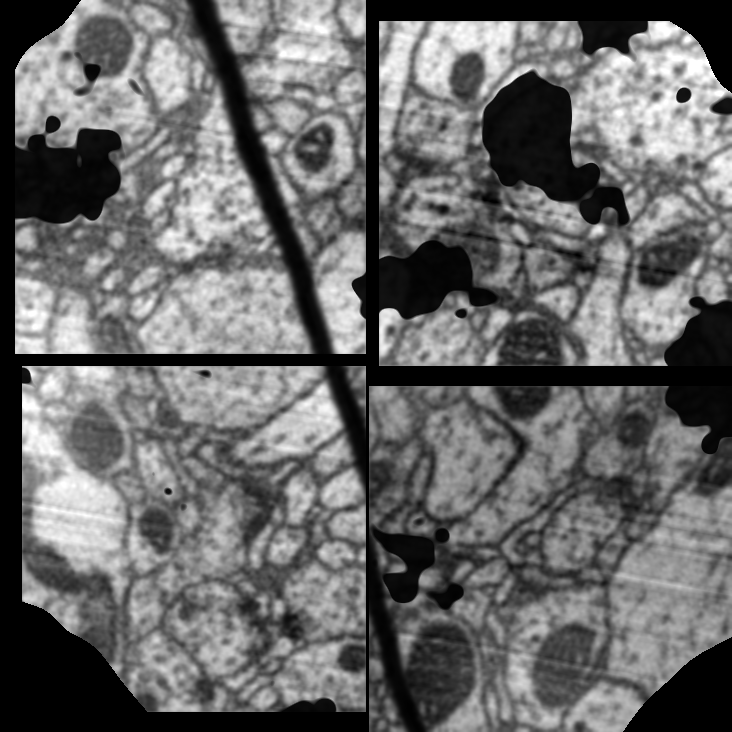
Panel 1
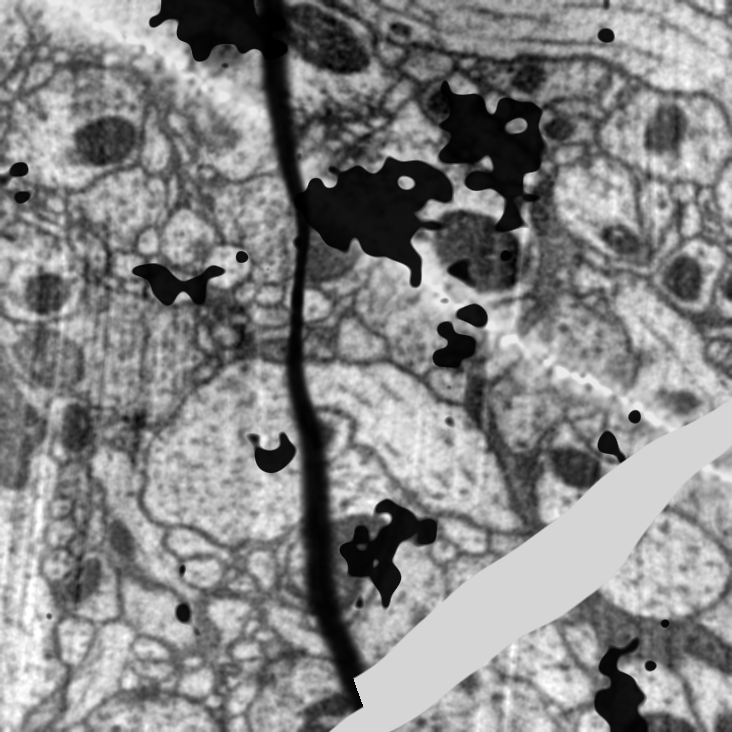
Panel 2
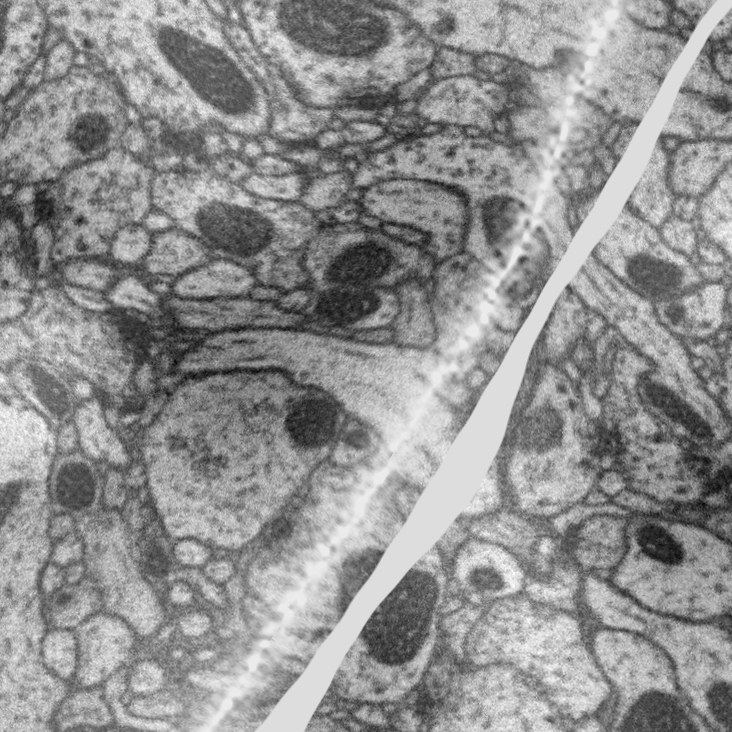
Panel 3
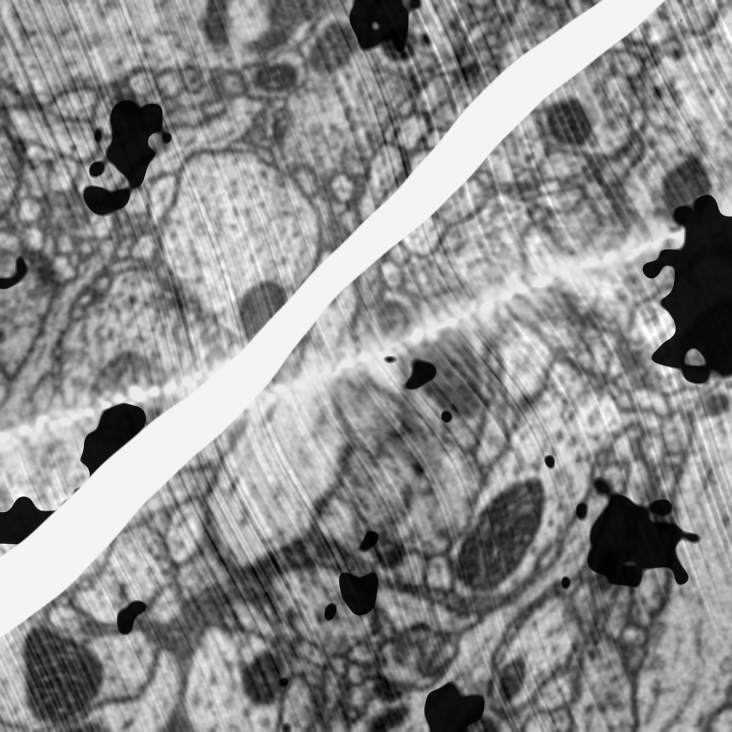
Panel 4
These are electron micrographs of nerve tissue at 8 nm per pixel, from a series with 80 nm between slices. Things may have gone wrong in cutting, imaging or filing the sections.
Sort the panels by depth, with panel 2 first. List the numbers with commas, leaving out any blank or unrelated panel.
2, 4, 3, 1

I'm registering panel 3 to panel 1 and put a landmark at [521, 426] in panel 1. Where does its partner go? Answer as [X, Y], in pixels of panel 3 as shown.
[486, 200]

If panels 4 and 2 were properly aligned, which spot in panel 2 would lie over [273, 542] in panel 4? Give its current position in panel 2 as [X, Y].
[471, 439]

